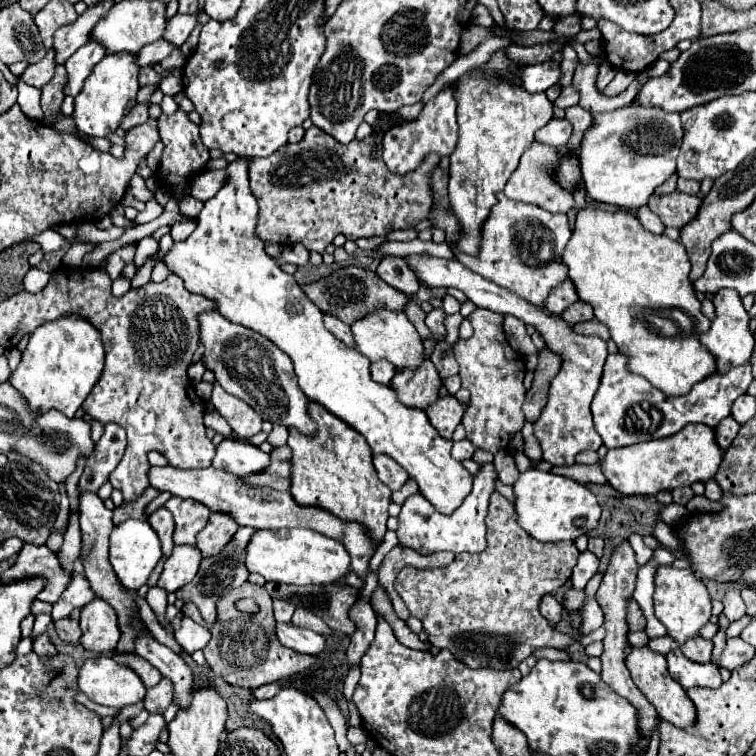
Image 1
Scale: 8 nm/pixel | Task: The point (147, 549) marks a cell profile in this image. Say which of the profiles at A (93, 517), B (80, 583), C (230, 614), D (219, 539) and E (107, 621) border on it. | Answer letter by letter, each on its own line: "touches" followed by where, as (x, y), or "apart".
A: touches (108, 556)
B: apart
C: apart
D: apart
E: apart

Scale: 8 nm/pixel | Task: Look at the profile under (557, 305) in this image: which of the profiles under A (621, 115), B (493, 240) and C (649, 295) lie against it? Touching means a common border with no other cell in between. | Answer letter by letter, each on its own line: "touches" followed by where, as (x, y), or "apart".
A: apart
B: touches (553, 289)
C: touches (574, 287)

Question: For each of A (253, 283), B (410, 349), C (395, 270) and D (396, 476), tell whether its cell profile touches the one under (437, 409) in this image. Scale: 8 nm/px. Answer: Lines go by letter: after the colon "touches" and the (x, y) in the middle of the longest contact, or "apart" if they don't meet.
A: touches (435, 428)
B: apart
C: apart
D: apart

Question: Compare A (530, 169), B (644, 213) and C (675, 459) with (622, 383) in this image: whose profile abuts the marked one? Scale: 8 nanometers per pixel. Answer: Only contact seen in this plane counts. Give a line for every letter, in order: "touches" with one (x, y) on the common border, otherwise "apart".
A: apart
B: apart
C: touches (663, 436)

